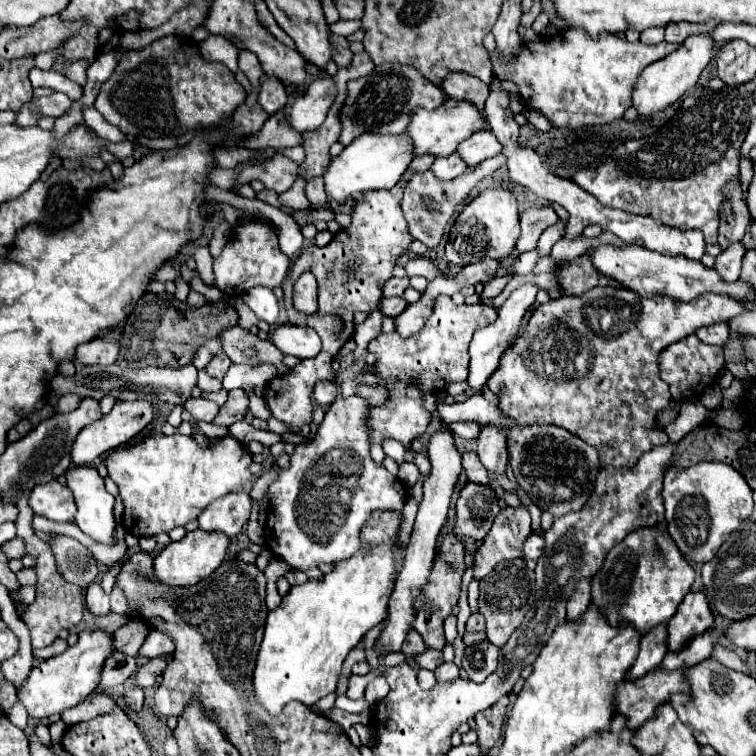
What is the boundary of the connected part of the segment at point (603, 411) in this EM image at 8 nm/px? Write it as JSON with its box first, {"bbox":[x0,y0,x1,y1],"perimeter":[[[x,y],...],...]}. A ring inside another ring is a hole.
{"bbox":[486,288,744,468],"perimeter":[[[592,288],[580,298],[562,296],[560,300],[546,302],[532,312],[526,330],[502,356],[502,366],[492,374],[492,378],[488,378],[486,386],[498,396],[500,410],[510,418],[516,418],[516,422],[528,426],[532,422],[560,426],[596,448],[602,466],[632,468],[644,452],[668,442],[666,432],[654,428],[656,412],[666,408],[672,400],[668,384],[658,376],[660,352],[668,344],[694,334],[700,326],[710,326],[722,320],[728,322],[742,312],[744,308],[738,300],[718,294],[704,294],[692,302],[668,296],[642,298],[626,288]],[[578,356],[588,360],[586,374],[578,372]]]}

